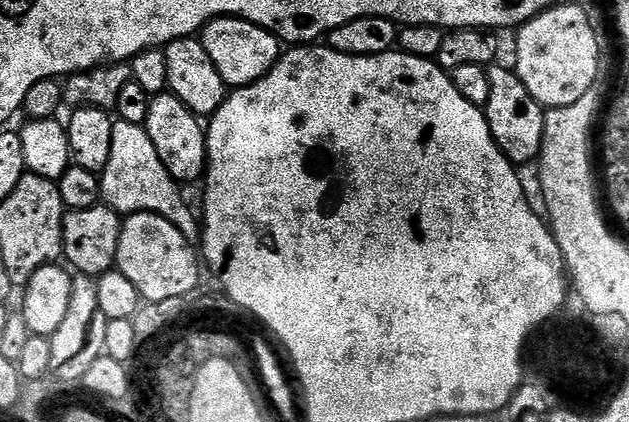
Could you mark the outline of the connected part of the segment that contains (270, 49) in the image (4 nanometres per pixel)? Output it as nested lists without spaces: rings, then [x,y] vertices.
[[[212,18],[207,25],[202,26],[199,37],[203,48],[207,48],[207,56],[211,56],[211,64],[223,76],[226,87],[236,88],[250,86],[258,82],[281,57],[283,43],[269,30],[259,28],[259,24],[251,24],[242,18]]]

